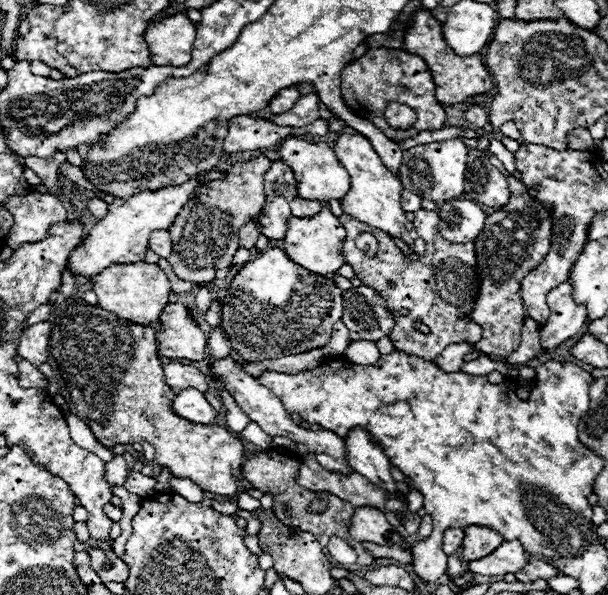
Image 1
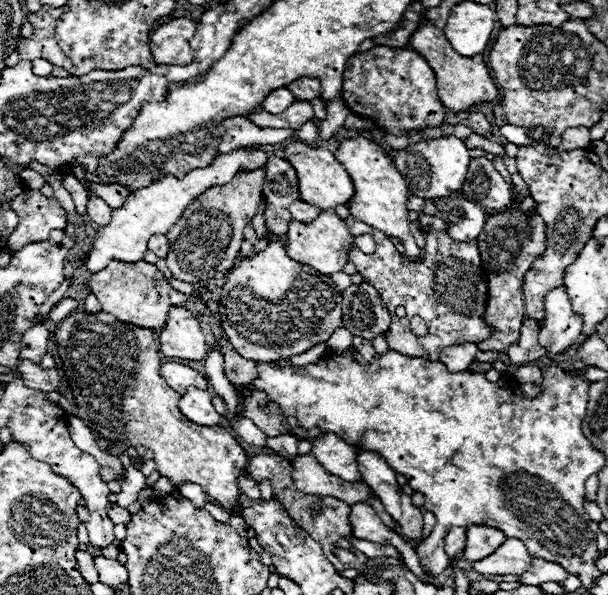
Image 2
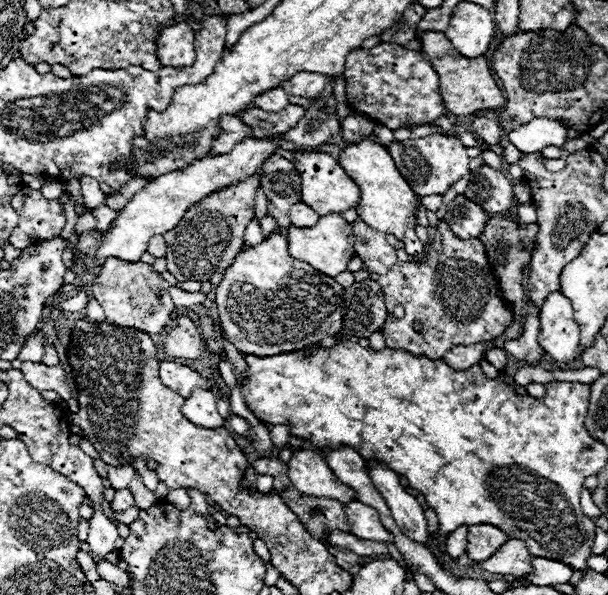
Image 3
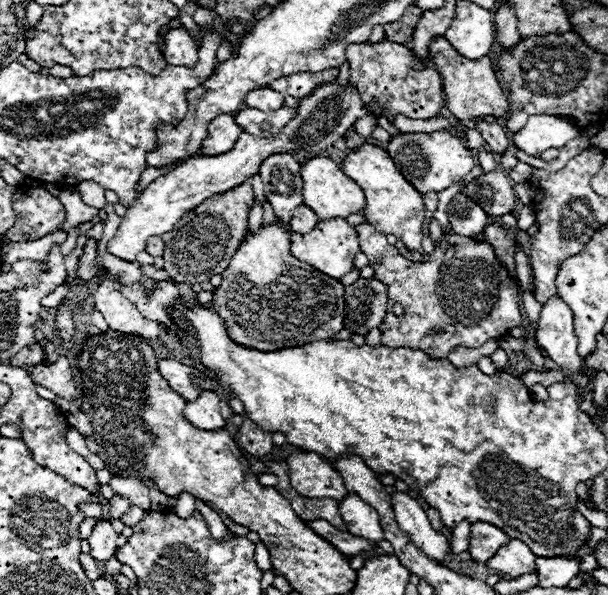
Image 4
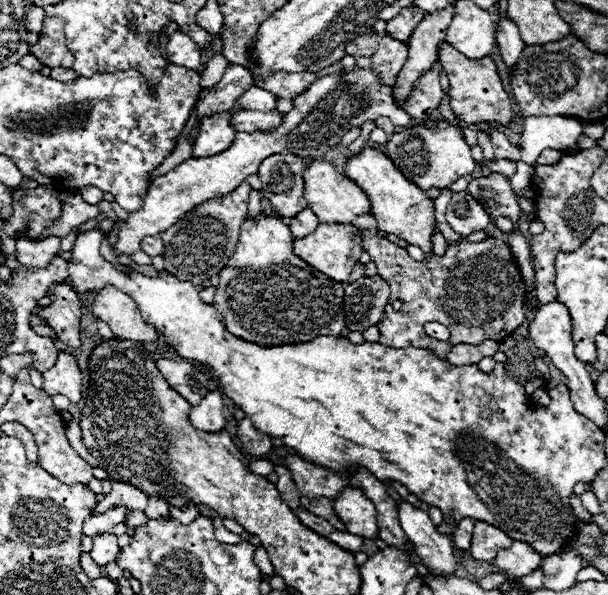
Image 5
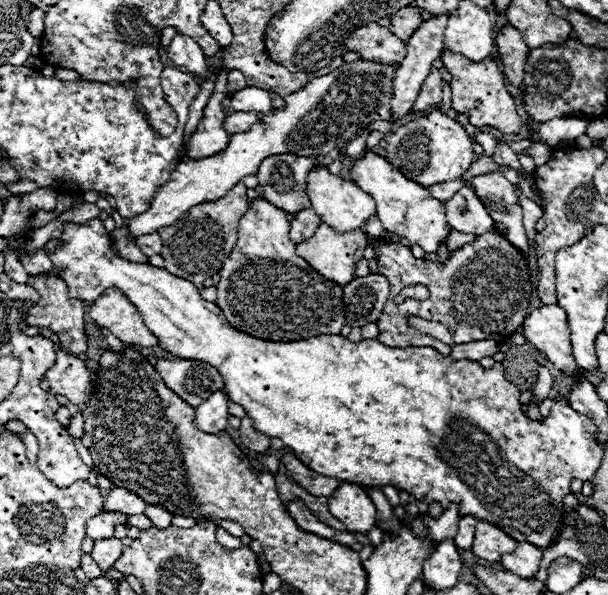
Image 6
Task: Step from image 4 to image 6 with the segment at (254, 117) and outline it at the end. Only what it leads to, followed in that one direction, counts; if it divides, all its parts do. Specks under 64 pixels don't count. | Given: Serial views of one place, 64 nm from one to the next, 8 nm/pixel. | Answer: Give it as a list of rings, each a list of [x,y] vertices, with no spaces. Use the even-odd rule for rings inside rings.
[[[232,112],[224,118],[224,128],[230,132],[230,134],[236,134],[236,132],[248,132],[250,126],[260,118],[262,114],[238,114],[238,112]]]

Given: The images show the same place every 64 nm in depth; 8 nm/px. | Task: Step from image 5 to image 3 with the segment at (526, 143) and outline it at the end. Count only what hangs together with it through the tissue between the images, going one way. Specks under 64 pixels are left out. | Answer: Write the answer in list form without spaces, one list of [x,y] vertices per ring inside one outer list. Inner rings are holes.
[[[532,118],[528,124],[508,132],[508,140],[520,152],[542,152],[546,146],[562,146],[568,126],[554,118]]]

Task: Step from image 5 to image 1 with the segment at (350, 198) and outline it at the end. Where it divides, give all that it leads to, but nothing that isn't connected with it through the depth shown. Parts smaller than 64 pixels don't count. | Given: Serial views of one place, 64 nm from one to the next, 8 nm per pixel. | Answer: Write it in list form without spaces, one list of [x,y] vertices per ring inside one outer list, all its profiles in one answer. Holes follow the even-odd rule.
[[[286,138],[282,146],[278,148],[280,160],[284,160],[296,176],[298,182],[298,196],[308,200],[318,200],[322,206],[328,206],[332,200],[342,200],[350,190],[350,176],[342,168],[342,164],[336,160],[336,154],[332,148],[328,148],[326,142],[310,144],[300,138]]]

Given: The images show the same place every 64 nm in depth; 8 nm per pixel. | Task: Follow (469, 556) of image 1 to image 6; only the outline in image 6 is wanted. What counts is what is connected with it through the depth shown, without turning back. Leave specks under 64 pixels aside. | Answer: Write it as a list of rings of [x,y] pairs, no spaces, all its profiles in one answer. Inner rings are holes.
[[[480,520],[476,524],[476,536],[472,544],[472,552],[478,558],[488,562],[500,562],[504,554],[512,554],[516,550],[516,540],[510,538],[506,532],[498,530],[494,524]]]

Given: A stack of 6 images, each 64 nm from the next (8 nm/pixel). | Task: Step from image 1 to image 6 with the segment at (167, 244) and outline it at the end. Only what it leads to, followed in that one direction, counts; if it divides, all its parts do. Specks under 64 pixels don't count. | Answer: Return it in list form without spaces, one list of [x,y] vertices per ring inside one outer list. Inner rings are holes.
[[[154,232],[154,234],[144,234],[144,236],[140,236],[140,238],[136,240],[136,244],[138,244],[140,252],[146,254],[146,256],[160,254],[160,250],[162,250],[162,240],[160,240],[160,236],[158,236],[156,232]]]

